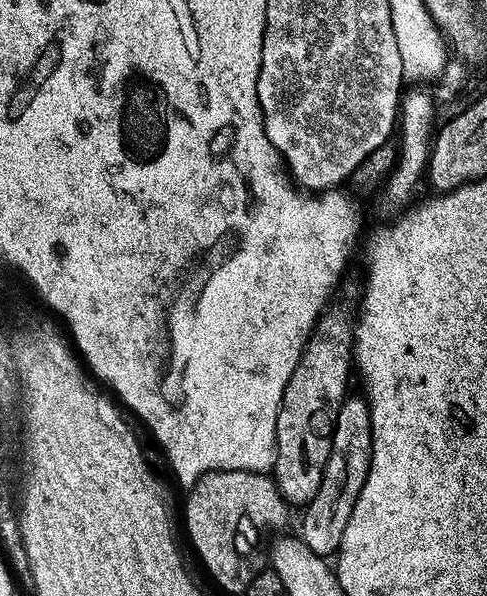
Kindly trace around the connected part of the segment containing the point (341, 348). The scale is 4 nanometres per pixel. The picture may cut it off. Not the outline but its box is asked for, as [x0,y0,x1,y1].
[273,306,355,506]

